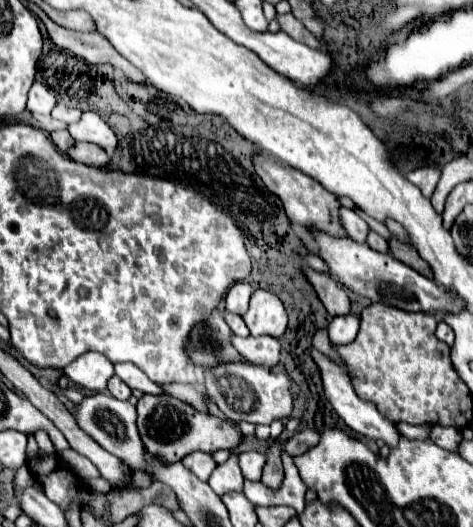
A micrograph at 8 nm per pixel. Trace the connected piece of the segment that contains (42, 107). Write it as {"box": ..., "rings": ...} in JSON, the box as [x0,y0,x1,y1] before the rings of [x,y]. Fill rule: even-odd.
{"box":[27,80,55,114],"rings":[[[35,80],[31,90],[29,90],[29,100],[27,100],[27,110],[33,114],[51,114],[53,106],[55,106],[55,94],[51,92],[51,88],[41,82]]]}

